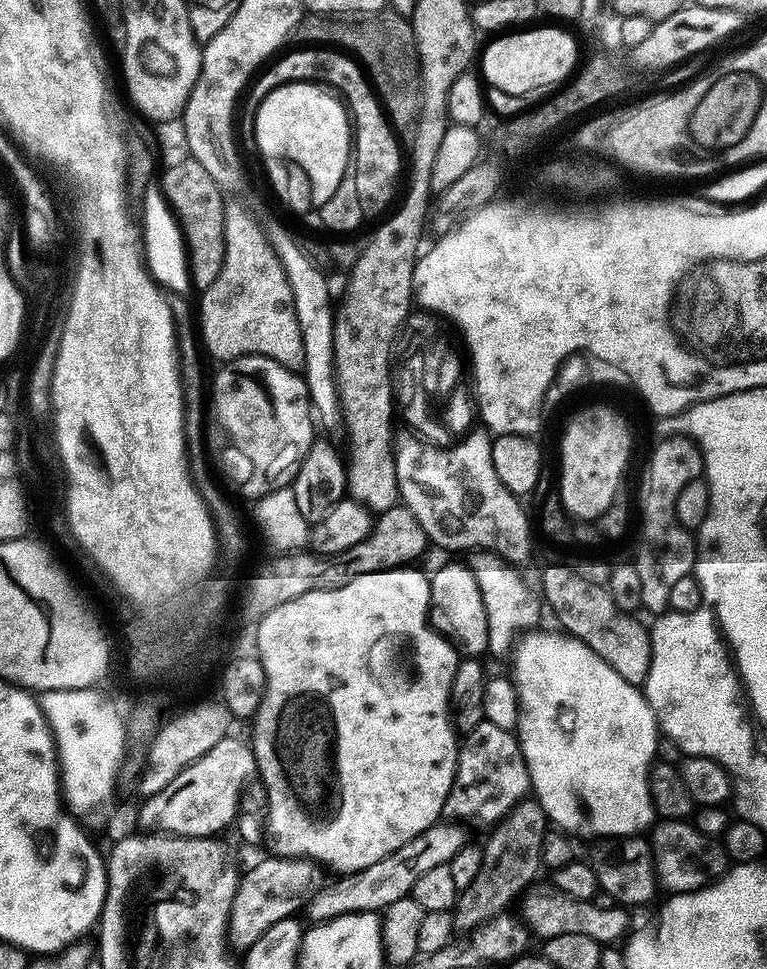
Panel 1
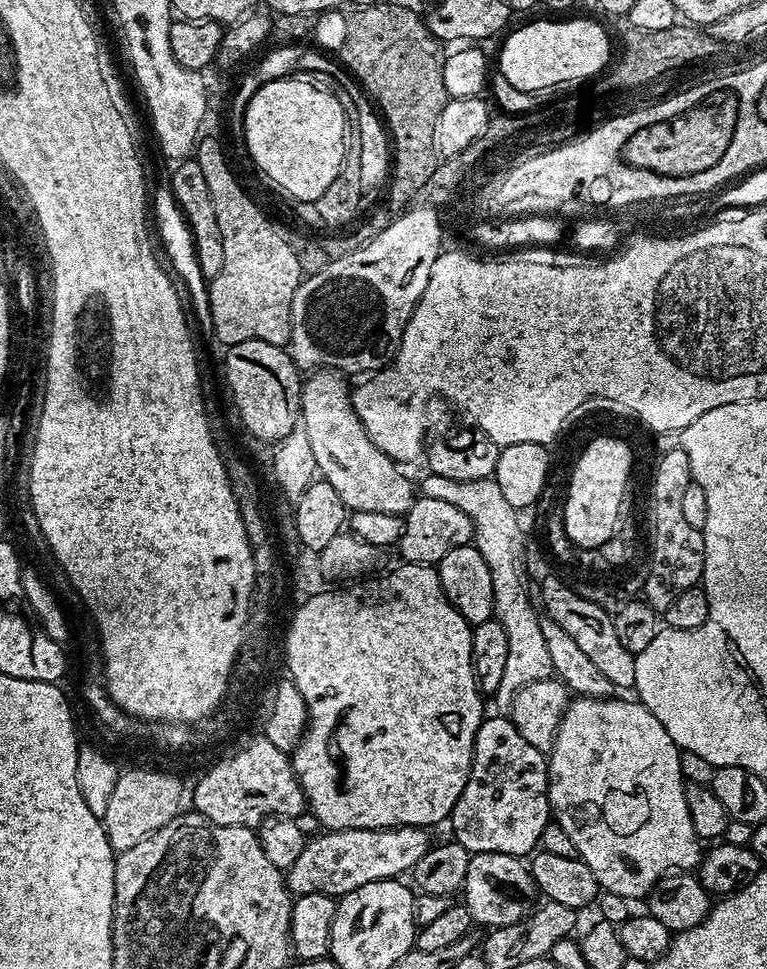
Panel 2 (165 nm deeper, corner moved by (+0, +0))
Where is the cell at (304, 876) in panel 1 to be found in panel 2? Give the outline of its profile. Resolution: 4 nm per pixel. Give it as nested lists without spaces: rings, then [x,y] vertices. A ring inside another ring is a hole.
[[[341,828],[328,830],[317,840],[309,839],[298,862],[287,869],[289,893],[309,896],[321,892],[324,896],[339,898],[358,890],[370,882],[391,880],[411,873],[412,868],[430,847],[428,828]]]

